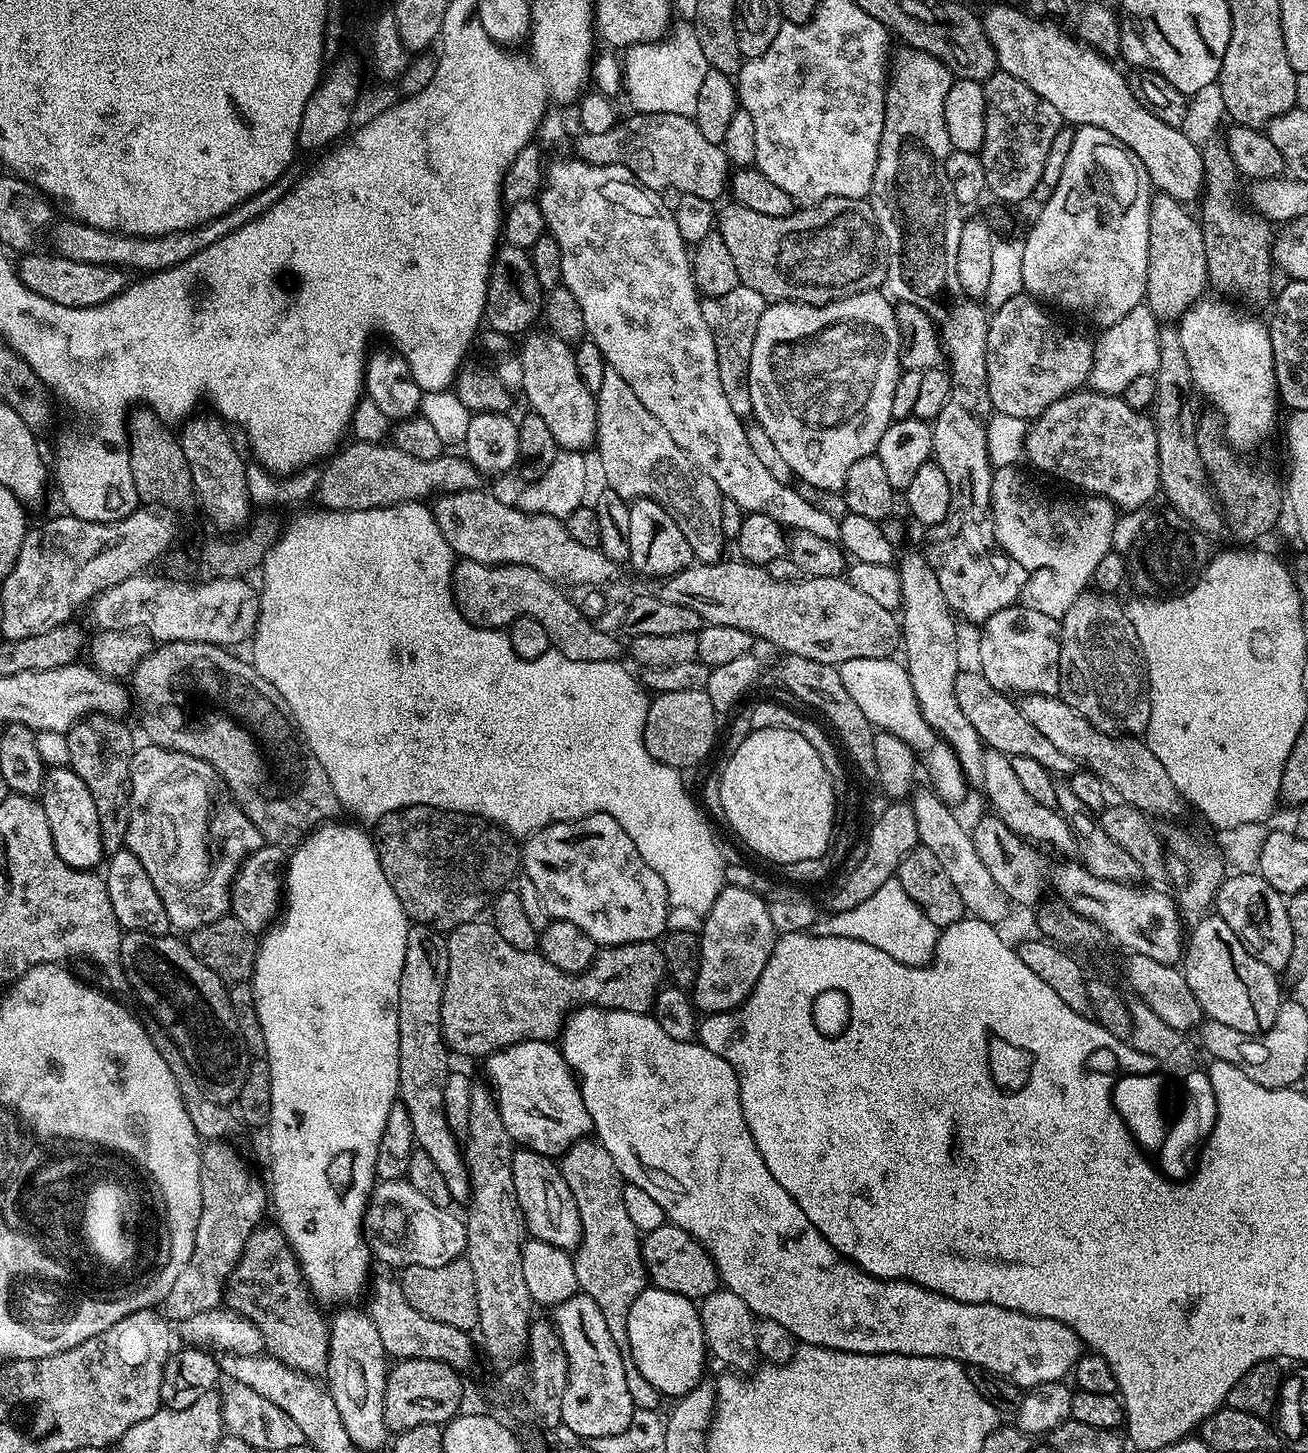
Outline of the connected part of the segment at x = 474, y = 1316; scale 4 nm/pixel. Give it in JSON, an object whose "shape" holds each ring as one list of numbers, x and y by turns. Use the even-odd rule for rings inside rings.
{"shape":[[466,1258,446,1262,446,1266,414,1266,399,1273,402,1292,419,1314,437,1322,446,1322,471,1333,478,1325,478,1290,474,1286,474,1270]]}

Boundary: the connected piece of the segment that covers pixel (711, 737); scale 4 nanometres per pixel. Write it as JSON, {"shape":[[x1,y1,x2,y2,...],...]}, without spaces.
{"shape":[[705,689,662,692,648,701,644,744,656,760,671,768,685,770,700,764,712,752,716,744,716,720,714,702,710,702]]}

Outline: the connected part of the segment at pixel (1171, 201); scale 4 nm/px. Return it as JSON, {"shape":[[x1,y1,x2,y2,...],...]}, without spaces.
{"shape":[[1161,191,1150,202,1150,250,1144,299,1160,322,1179,321,1184,311,1201,299,1209,287,1206,242,1202,242,1200,222,1184,208,1187,207,1176,197]]}

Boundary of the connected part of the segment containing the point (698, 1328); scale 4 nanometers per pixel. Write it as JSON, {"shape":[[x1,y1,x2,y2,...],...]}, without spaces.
{"shape":[[646,1287,628,1311,628,1353,634,1358,634,1366,642,1370,642,1378,650,1382,661,1394,661,1397,679,1398,694,1390,705,1379,704,1363,710,1360,708,1344,704,1340,704,1331,700,1321,699,1307,687,1300,682,1294,670,1294,670,1290]]}

